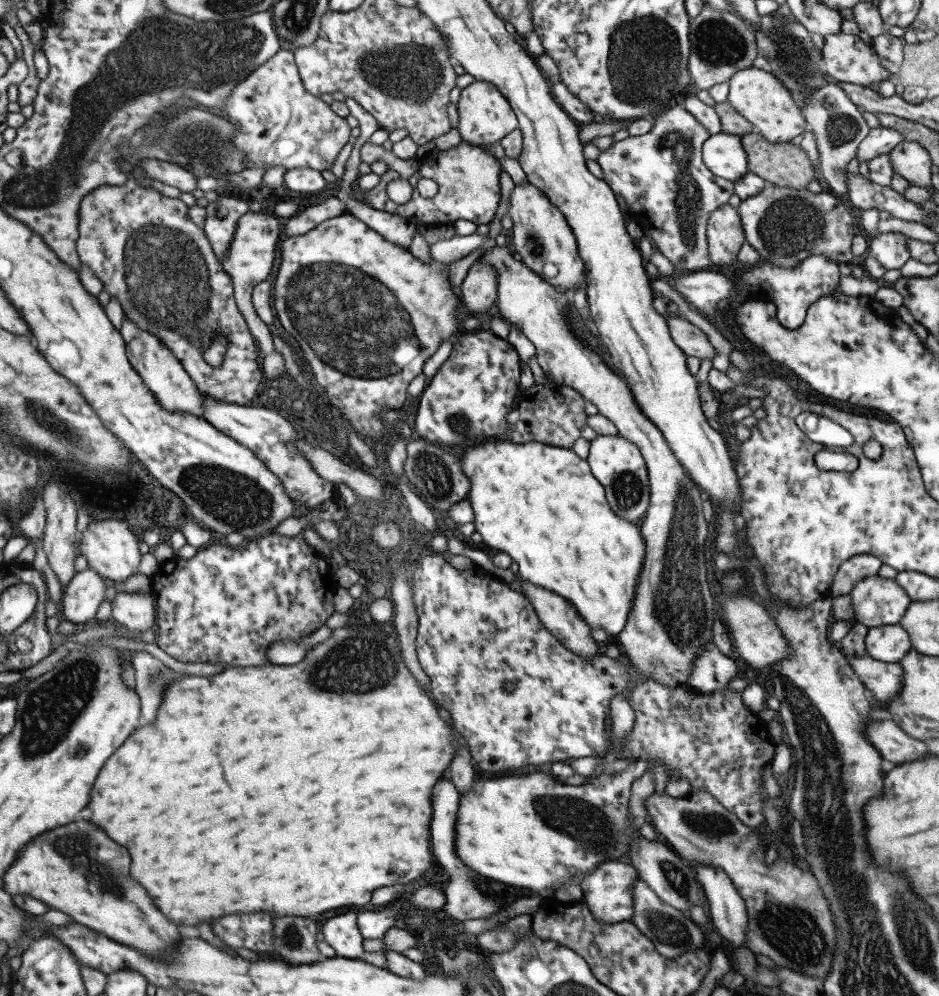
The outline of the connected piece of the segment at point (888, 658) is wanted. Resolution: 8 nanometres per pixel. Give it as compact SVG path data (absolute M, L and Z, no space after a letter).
M899 624L869 628L865 638L867 654L882 662L898 663L912 648L909 635Z

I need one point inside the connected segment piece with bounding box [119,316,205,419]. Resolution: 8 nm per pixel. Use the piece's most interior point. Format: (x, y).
(163, 374)

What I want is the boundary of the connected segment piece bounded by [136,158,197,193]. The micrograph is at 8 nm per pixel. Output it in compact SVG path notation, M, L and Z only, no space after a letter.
M156 158L136 162L152 180L179 188L181 192L190 192L197 188L197 177L189 170L171 162L162 162Z

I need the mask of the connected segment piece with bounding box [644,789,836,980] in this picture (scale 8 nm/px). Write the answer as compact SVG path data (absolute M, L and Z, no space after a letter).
M698 789L682 798L654 791L644 801L644 806L657 835L677 855L690 862L722 868L742 892L748 917L745 948L752 956L764 954L778 966L804 976L820 980L828 976L836 950L836 924L826 896L822 896L810 872L786 860L778 860L774 866L766 868L764 846L758 836L706 789Z

